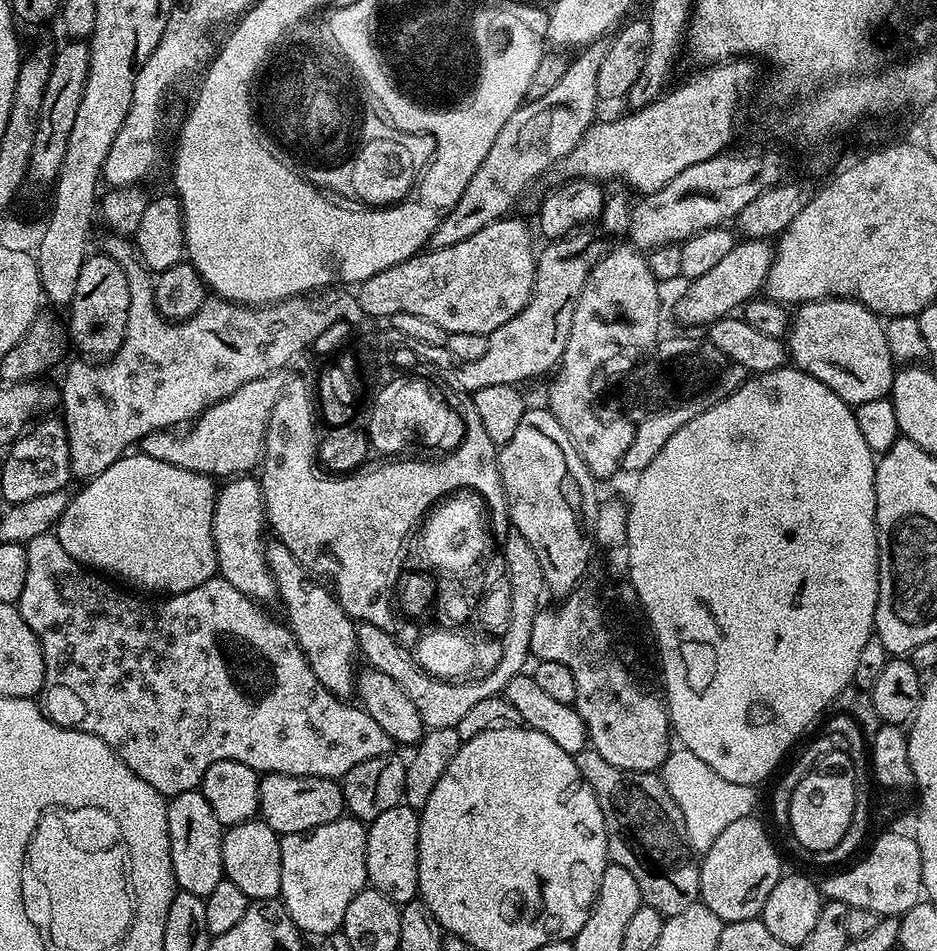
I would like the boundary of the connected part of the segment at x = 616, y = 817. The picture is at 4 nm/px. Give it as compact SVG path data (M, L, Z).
M591 746L575 753L575 757L578 774L586 778L602 810L608 835L609 861L618 866L626 866L626 870L634 874L634 882L638 882L641 901L658 910L665 918L682 914L686 906L697 903L700 900L700 865L688 846L686 822L682 810L665 786L663 779L656 772L635 772L610 766L610 762L606 762L606 758L602 758L602 754L598 754Z

